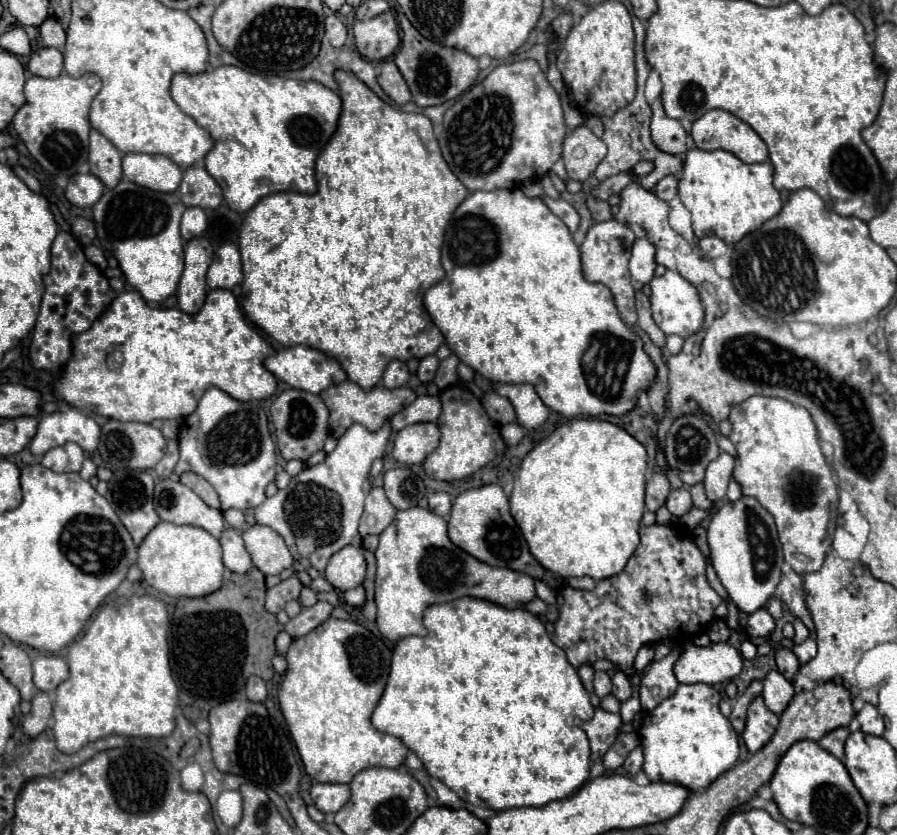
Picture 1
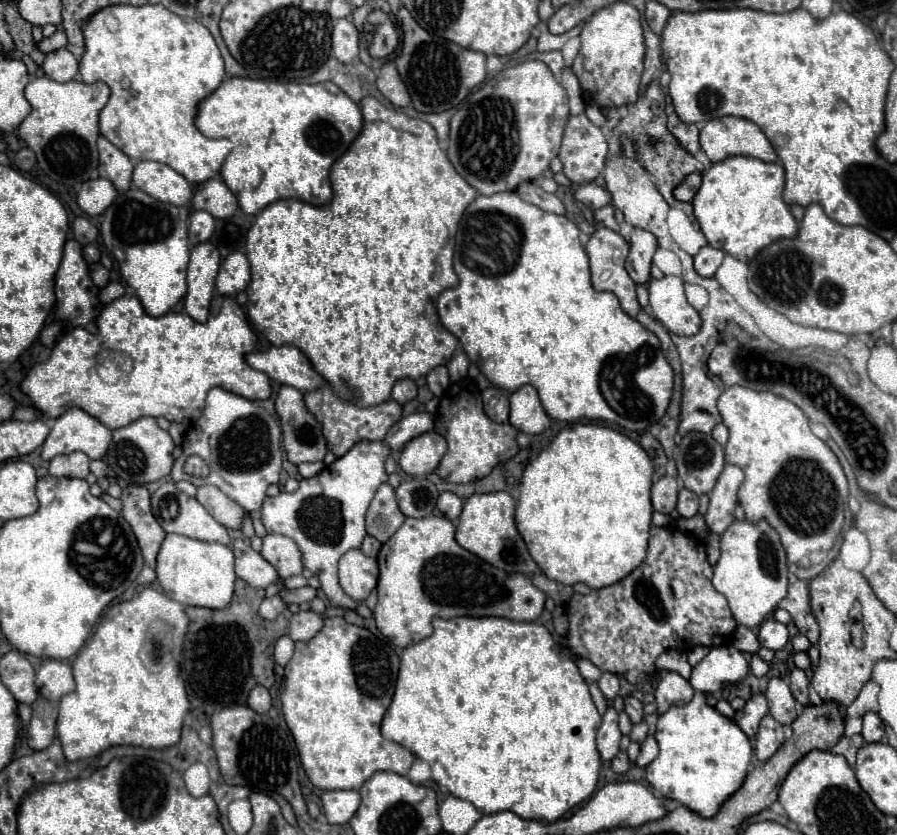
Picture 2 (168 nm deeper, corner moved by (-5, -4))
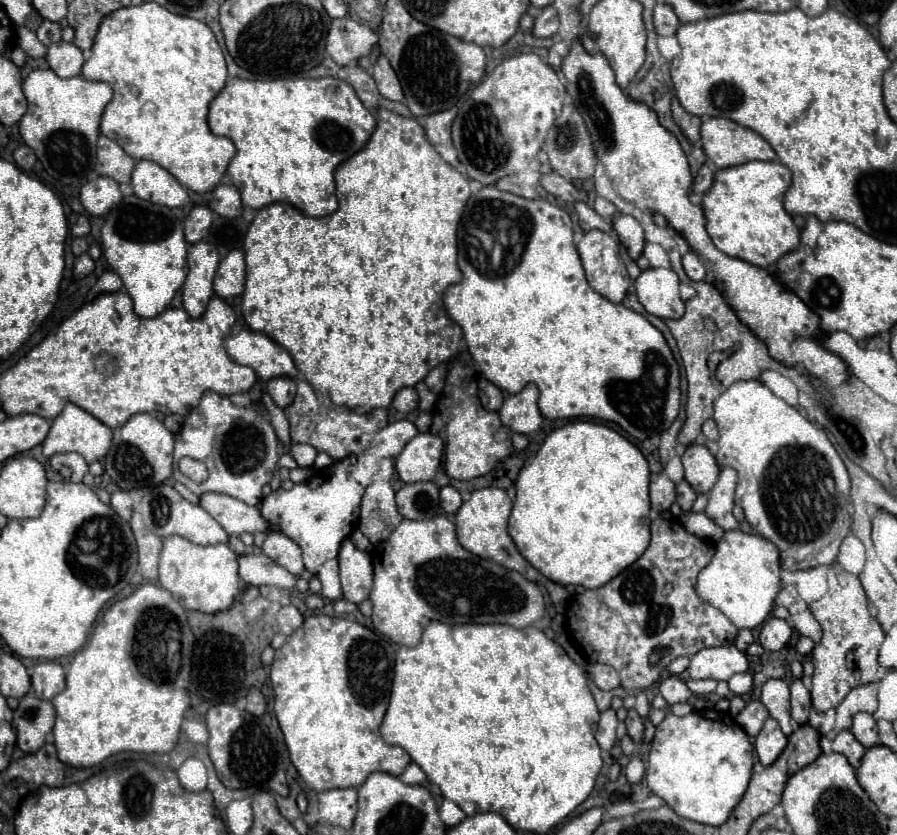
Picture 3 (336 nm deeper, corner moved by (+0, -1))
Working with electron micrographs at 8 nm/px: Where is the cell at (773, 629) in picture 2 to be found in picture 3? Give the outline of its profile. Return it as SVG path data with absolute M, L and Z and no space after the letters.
M772 616L762 624L758 642L766 650L782 650L786 646L786 642L790 640L790 636L792 636L790 624L786 620L780 620L780 618Z

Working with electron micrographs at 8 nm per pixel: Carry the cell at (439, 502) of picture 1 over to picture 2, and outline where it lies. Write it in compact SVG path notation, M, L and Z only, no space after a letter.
M441 493L439 495L439 501L437 501L437 509L451 521L455 521L461 513L461 507L463 507L463 501L455 495L455 493Z

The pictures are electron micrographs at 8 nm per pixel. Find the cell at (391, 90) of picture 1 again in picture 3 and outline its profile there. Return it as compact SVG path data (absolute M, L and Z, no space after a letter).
M384 56L378 58L378 62L376 62L376 66L374 66L374 80L376 80L378 90L380 90L380 94L382 94L384 98L394 100L394 102L404 100L402 86L400 86L400 82L398 82L396 72L392 70L388 58L384 58Z

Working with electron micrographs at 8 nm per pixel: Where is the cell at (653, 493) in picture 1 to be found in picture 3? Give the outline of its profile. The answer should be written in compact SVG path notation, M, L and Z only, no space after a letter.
M660 472L658 476L652 478L652 482L650 482L650 500L652 500L652 510L658 512L658 514L666 512L674 504L676 486L664 472Z

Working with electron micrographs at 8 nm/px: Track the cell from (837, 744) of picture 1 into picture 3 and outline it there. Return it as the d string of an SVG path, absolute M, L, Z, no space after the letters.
M842 730L842 732L834 738L832 750L838 752L838 754L844 754L854 768L860 766L860 760L862 760L862 756L864 756L864 752L866 752L866 748L854 738L854 734L852 734L850 730Z

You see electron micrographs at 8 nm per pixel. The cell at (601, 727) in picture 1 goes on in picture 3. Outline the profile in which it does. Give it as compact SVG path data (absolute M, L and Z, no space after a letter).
M612 708L601 713L597 724L596 740L604 752L611 750L617 741L618 723L616 712Z

